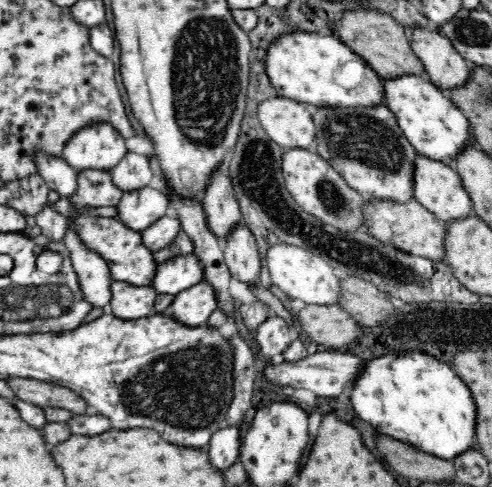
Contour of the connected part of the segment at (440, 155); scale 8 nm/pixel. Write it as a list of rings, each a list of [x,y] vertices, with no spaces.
[[[404,74],[383,80],[384,104],[394,113],[404,136],[419,155],[452,165],[452,160],[466,148],[476,146],[466,115],[448,98],[446,92],[424,75]]]

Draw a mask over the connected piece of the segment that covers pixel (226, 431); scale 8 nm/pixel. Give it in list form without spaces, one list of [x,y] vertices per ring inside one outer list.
[[[234,425],[216,430],[208,444],[208,454],[216,468],[226,470],[239,461],[242,435],[243,429]]]

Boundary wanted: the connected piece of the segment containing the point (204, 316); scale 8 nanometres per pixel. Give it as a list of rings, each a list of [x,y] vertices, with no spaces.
[[[203,280],[179,292],[172,300],[169,314],[181,324],[197,327],[206,324],[216,308],[212,285]]]

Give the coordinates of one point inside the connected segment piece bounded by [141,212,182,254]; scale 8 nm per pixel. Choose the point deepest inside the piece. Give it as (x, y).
(162, 233)

